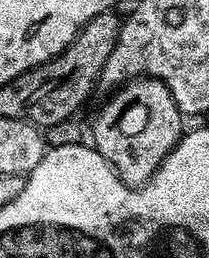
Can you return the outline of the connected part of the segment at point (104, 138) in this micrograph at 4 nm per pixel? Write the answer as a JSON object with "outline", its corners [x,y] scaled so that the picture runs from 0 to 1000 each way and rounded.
{"outline":[[[679,298],[560,341],[445,461],[440,566],[507,616],[565,698],[665,729],[737,678],[761,640],[866,543],[876,450],[789,322]]]}

